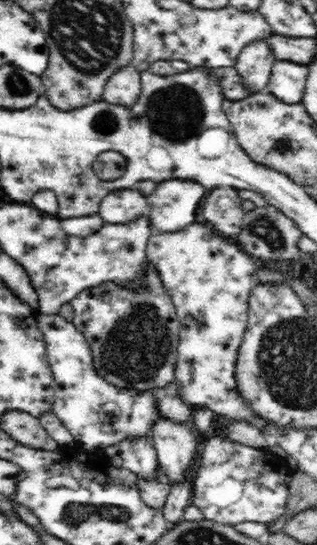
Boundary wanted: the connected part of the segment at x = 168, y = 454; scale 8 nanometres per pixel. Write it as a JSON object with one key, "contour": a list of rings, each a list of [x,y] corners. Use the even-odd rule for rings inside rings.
{"contour":[[[161,417],[156,424],[150,428],[149,438],[156,448],[158,464],[165,471],[165,479],[169,479],[169,486],[184,479],[185,471],[192,462],[193,456],[198,453],[199,434],[193,430],[193,424],[175,423],[173,419]]]}

